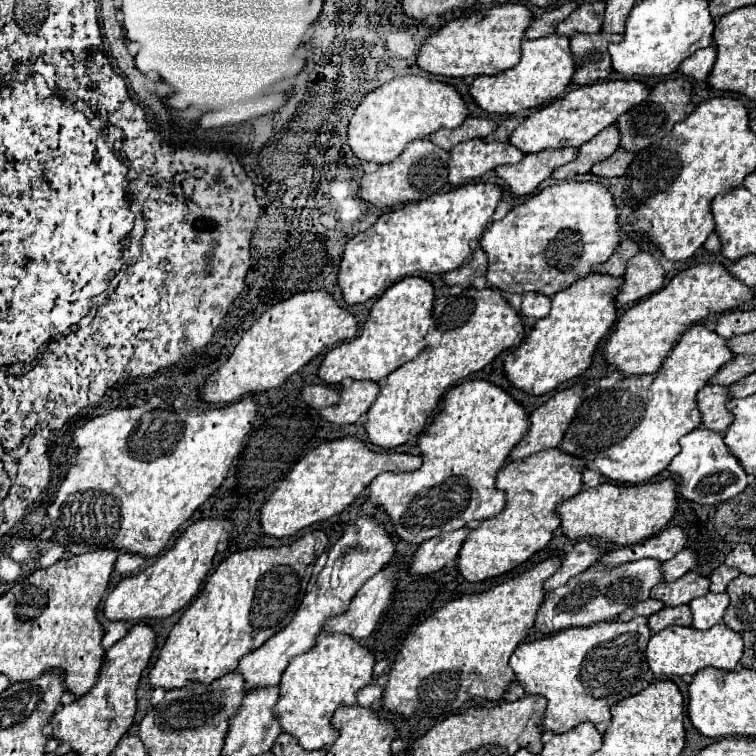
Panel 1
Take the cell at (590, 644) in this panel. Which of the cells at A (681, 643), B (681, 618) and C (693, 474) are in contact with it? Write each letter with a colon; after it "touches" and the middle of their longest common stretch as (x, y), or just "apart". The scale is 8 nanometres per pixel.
A: touches (645, 652)
B: touches (647, 626)
C: apart

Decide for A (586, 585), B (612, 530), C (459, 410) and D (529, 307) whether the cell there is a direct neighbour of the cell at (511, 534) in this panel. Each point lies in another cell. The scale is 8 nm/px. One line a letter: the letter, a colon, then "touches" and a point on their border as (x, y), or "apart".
A: apart
B: touches (560, 504)
C: touches (502, 493)
D: apart

